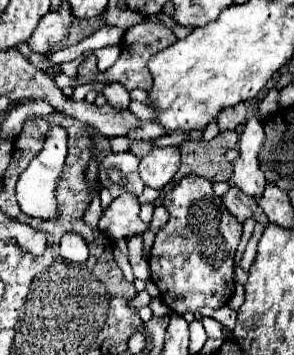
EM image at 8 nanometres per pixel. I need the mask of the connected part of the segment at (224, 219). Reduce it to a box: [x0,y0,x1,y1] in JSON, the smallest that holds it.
[149,177,243,313]

